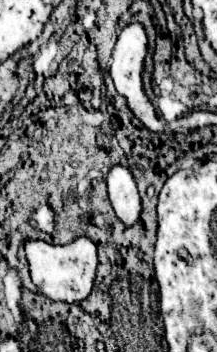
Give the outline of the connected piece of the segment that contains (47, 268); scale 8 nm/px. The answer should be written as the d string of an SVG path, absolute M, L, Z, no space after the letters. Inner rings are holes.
M80 236L74 242L60 248L34 248L34 240L26 240L24 252L30 266L32 282L36 284L38 292L44 294L46 298L72 304L72 302L84 300L90 294L94 284L96 264L98 264L96 244L90 238Z

